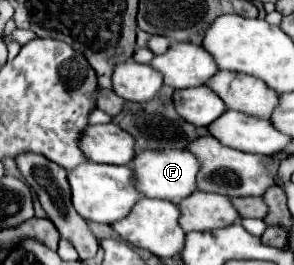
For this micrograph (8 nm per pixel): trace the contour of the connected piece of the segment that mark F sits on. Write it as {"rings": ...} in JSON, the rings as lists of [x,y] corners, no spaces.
{"rings":[[[140,151],[132,167],[138,179],[138,189],[144,197],[180,203],[198,189],[196,177],[200,171],[200,161],[190,151]]]}

